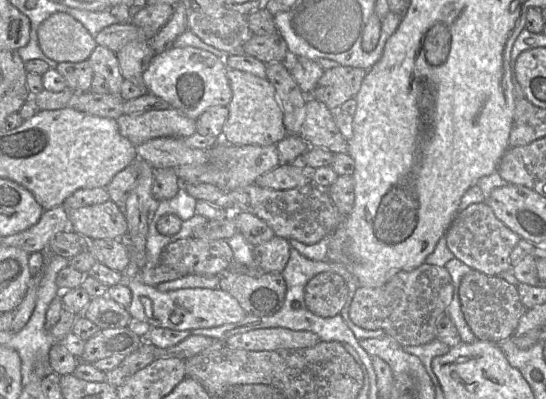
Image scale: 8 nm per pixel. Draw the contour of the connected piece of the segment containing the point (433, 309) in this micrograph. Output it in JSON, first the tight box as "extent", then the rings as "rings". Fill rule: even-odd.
{"extent":[349,262,453,345],"rings":[[[426,262],[411,271],[400,271],[381,287],[358,287],[349,308],[352,322],[366,330],[381,329],[400,345],[423,345],[436,338],[436,324],[449,306],[453,283],[444,266]]]}

